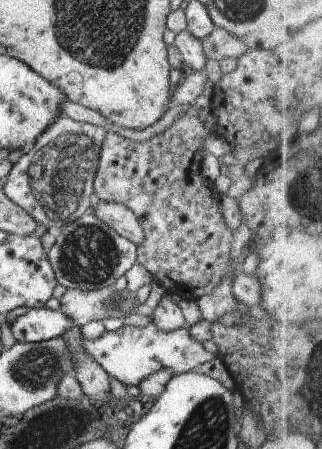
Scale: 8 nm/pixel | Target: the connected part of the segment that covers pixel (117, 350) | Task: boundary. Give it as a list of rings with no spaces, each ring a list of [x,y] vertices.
[[[152,323],[145,327],[122,325],[115,331],[103,332],[92,341],[82,337],[82,350],[105,371],[109,379],[113,377],[127,386],[137,386],[157,371],[167,371],[172,375],[184,373],[218,357],[216,353],[206,351],[201,344],[191,339],[186,325],[174,331],[161,332]]]

